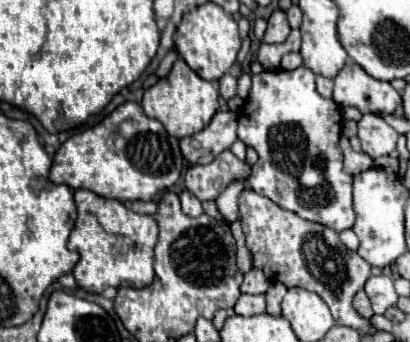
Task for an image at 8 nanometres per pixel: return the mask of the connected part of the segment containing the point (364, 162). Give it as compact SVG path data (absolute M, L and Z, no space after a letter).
M346 136L340 138L340 148L344 152L344 172L346 174L352 174L354 176L354 174L364 172L364 170L368 170L368 168L374 166L374 162L372 162L370 156L366 156L364 152L354 152L350 148L350 142L348 142Z

